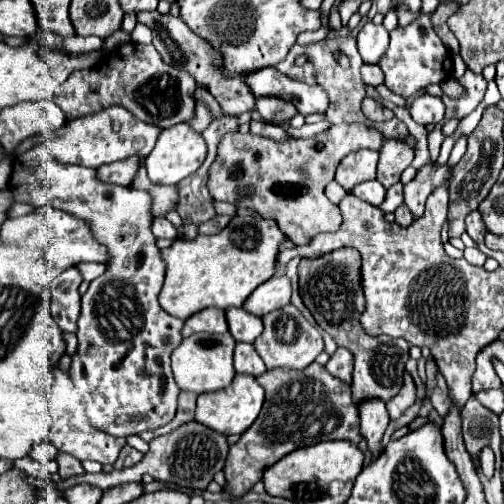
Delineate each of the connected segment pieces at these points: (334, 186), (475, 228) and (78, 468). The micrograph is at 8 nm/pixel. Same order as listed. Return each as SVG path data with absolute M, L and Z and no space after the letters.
M333 180L333 182L327 186L325 194L327 194L327 198L329 198L333 204L339 204L339 202L341 202L341 198L343 198L347 192L345 192L345 188L343 188L341 184L337 184L337 182Z
M477 210L471 212L471 214L465 218L465 232L467 232L477 244L483 242L483 236L485 236L487 228L485 228L485 224L483 224L483 220L481 220L481 214L479 214Z
M61 452L61 454L57 456L57 464L59 464L59 476L61 476L61 478L71 478L71 476L81 476L81 474L85 474L81 462L75 460L73 456L65 454L65 452Z

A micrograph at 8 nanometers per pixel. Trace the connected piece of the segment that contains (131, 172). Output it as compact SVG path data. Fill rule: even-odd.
M131 156L127 160L121 160L117 164L105 164L103 168L97 168L97 176L107 182L107 184L119 184L119 186L129 186L131 180L137 174L141 158Z

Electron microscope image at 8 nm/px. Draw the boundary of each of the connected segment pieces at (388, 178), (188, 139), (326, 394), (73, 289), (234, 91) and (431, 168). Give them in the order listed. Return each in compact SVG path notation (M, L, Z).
M389 140L381 148L381 158L377 166L377 180L389 188L399 182L401 172L413 162L413 148L399 142L399 140Z
M181 122L181 124L175 124L171 128L161 130L155 148L145 158L145 166L147 166L147 174L149 174L151 182L155 182L155 184L179 184L183 178L197 172L205 158L207 158L207 146L205 146L203 136L199 132L195 132L187 122Z
M311 362L303 370L277 368L263 372L257 382L265 388L265 404L255 424L245 430L237 444L231 446L227 464L223 468L227 486L225 490L233 496L243 496L249 488L261 480L263 470L273 466L279 458L289 452L311 446L323 440L349 440L359 444L359 418L351 400L349 384L333 378L325 366Z
M69 268L63 274L59 274L49 286L51 314L63 332L77 330L77 316L81 310L81 296L79 296L81 282L83 282L81 272L77 268Z
M155 10L155 12L139 12L137 20L147 24L153 30L153 46L157 48L161 58L175 68L181 66L183 70L187 70L197 80L199 86L207 88L209 94L219 102L225 116L239 116L239 114L255 108L255 96L251 94L249 86L235 76L233 78L223 76L223 72L219 72L221 60L219 60L219 56L215 56L215 50L211 48L211 44L207 44L203 38L199 38L195 32L191 32L181 18L161 16Z
M429 164L429 166L423 166L415 180L409 182L405 188L403 188L403 194L405 194L405 204L407 208L411 210L413 218L417 220L417 216L423 216L423 210L425 210L425 200L427 196L445 182L445 176L447 176L447 166L435 166L435 164Z

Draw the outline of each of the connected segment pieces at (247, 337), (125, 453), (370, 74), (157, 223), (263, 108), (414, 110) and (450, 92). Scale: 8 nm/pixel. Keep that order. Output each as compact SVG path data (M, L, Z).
M229 308L225 310L229 332L237 342L253 342L263 332L261 318L253 316L243 308Z
M125 446L125 448L121 450L121 454L119 454L117 462L113 464L113 468L115 468L115 470L121 470L121 468L135 466L141 458L143 458L143 454L141 454L141 452L137 452L137 450L135 450L135 448L131 448L131 446Z
M363 64L361 76L363 76L363 82L369 84L369 86L383 84L383 70L377 64L373 64L373 66L371 64Z
M157 218L157 220L153 220L151 232L153 232L155 238L169 238L169 240L173 240L173 238L177 236L177 228L175 228L167 218Z
M261 96L257 98L257 110L265 122L283 122L291 120L297 114L297 108L291 100L279 96Z
M427 92L421 94L421 96L417 96L413 100L413 104L411 104L409 110L411 110L413 120L419 122L419 124L423 124L423 126L425 124L437 124L445 116L445 104L443 104L443 100L437 98L437 96L431 96Z
M447 78L447 82L443 82L443 84L441 84L441 88L443 88L443 93L451 98L459 98L459 96L463 94L463 90L461 90L459 82L457 82L457 80L453 80L453 78Z

